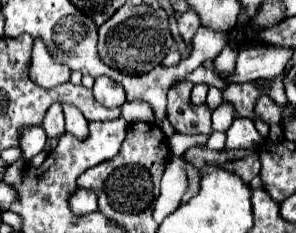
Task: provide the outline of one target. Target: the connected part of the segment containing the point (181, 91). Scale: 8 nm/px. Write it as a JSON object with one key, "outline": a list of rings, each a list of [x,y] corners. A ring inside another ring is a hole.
{"outline":[[[180,82],[170,88],[166,118],[178,134],[208,134],[212,128],[211,112],[205,104],[196,106],[190,102],[192,88],[192,82]]]}

